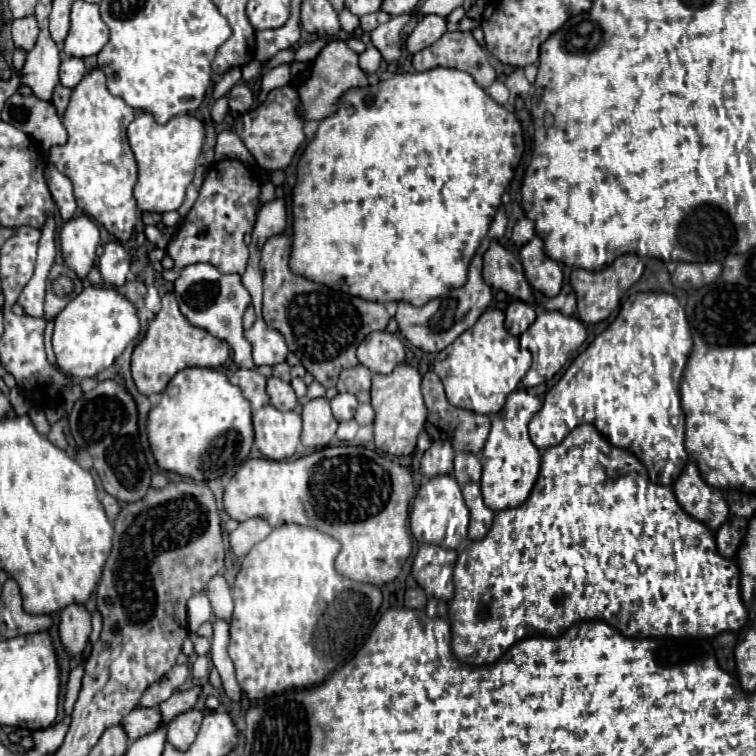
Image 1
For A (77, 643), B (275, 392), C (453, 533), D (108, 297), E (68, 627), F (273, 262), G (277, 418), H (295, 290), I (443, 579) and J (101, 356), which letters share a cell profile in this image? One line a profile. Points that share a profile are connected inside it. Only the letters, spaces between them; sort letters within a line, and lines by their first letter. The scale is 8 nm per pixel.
A E
B
C
D J
F H
G
I

